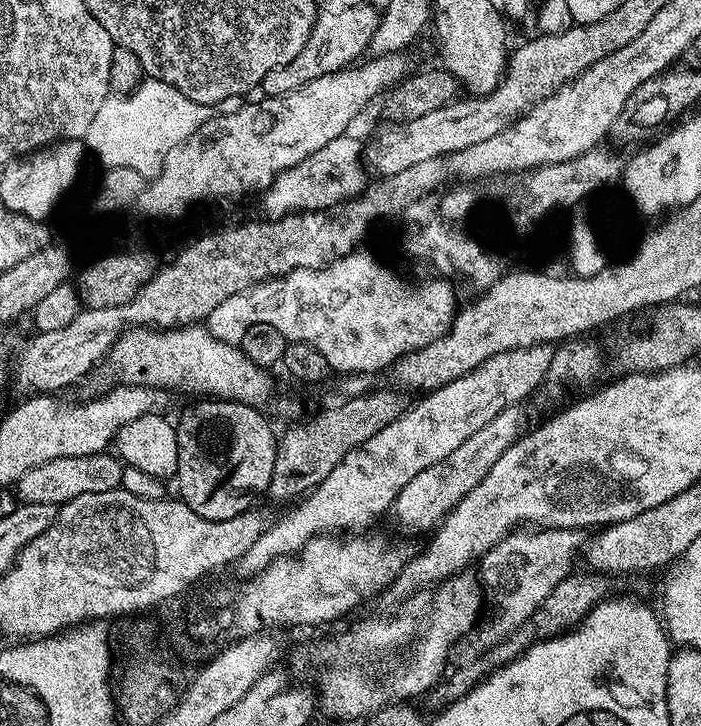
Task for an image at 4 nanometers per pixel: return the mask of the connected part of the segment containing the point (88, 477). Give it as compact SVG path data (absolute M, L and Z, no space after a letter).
M107 451L89 456L75 456L74 458L54 458L42 466L34 466L22 474L22 478L14 485L15 495L20 504L54 504L62 505L78 498L78 494L102 494L102 490L114 490L120 487L120 479L124 473L125 465L115 455Z

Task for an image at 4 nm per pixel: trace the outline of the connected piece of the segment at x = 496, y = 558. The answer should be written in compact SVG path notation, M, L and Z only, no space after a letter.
M536 528L517 530L503 536L478 561L478 579L483 595L497 608L497 612L485 619L468 633L467 643L472 643L473 653L479 654L500 644L511 632L529 623L532 615L546 602L546 598L570 575L572 559L577 559L582 548L581 533L574 528Z

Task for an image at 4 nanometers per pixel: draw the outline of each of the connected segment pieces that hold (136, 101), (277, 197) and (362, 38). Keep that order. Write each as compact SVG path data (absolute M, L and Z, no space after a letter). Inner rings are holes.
M145 78L130 96L109 95L98 106L94 122L90 122L87 151L96 155L105 169L130 167L145 178L157 176L176 145L195 134L210 118L207 106L188 96L187 91L151 78Z
M345 134L326 142L322 150L310 154L298 166L286 170L262 194L262 200L268 207L268 216L280 220L291 216L293 212L325 212L328 208L359 196L370 183L370 176L362 159L362 144ZM365 172L365 173L364 173Z
M350 6L321 11L298 58L266 74L262 85L263 91L268 94L295 92L306 82L322 78L322 74L341 72L344 68L355 65L368 52L370 42L374 38L374 30L380 25L380 18L381 13L370 6Z

